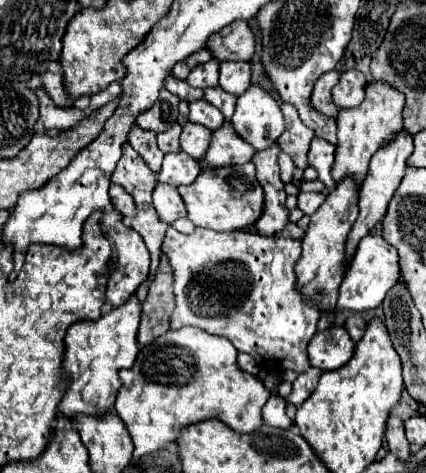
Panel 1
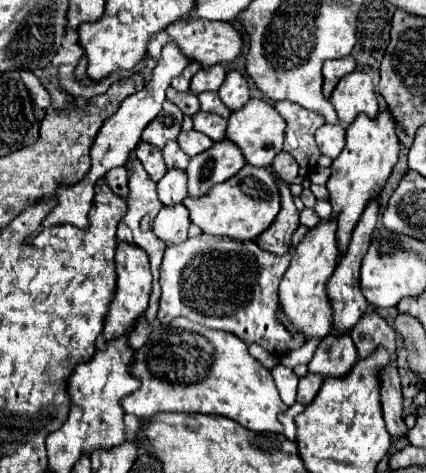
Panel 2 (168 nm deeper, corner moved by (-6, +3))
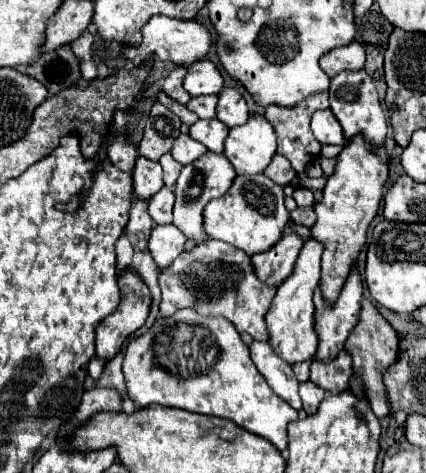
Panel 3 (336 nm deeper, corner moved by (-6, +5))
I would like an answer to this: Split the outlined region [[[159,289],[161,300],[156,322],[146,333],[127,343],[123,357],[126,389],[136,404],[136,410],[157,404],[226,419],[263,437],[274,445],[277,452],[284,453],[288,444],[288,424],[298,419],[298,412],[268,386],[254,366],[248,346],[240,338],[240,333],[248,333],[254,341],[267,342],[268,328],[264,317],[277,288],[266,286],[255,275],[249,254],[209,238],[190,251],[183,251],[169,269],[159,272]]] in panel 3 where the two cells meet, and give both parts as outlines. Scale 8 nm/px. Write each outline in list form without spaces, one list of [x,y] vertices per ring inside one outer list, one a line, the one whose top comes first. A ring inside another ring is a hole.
[[[209,238],[190,251],[183,251],[169,269],[159,272],[159,289],[159,316],[168,317],[180,309],[192,308],[199,315],[225,317],[239,333],[250,334],[254,341],[268,340],[264,317],[277,288],[261,282],[255,275],[251,256],[233,245]]]
[[[183,308],[168,317],[158,316],[150,330],[127,343],[123,361],[128,396],[137,409],[149,405],[173,406],[192,413],[219,417],[236,423],[268,440],[280,454],[287,450],[288,424],[298,419],[298,412],[276,395],[250,357],[250,350],[236,327],[225,317],[199,315],[192,308]]]

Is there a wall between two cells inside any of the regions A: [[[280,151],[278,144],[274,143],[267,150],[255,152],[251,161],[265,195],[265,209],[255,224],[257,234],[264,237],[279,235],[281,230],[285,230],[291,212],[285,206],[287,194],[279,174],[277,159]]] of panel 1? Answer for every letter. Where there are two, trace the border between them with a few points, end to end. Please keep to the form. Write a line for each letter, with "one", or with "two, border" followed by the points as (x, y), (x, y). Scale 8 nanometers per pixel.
A: one

